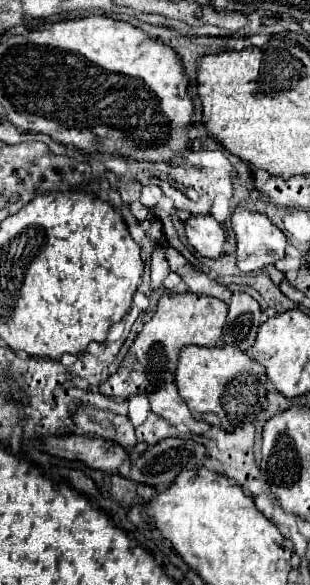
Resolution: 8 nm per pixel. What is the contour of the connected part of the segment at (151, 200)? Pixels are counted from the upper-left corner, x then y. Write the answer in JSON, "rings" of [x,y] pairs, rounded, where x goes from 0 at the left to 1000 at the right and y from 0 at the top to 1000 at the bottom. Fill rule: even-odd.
{"rings":[[[494,315],[461,318],[461,325],[455,325],[455,349],[461,352],[494,359],[519,338],[526,338],[526,328],[519,328],[513,318],[494,318]]]}

